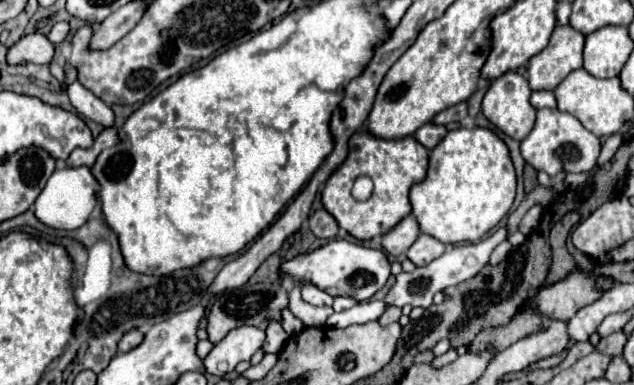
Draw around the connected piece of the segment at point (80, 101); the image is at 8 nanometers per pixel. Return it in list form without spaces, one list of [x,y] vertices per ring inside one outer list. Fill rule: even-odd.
[[[78,81],[66,85],[66,91],[68,91],[68,97],[70,97],[70,103],[74,105],[74,109],[78,113],[82,113],[84,117],[88,117],[96,123],[102,123],[104,127],[114,125],[112,109],[104,101],[100,101],[96,95],[92,95],[88,89],[84,89]]]

